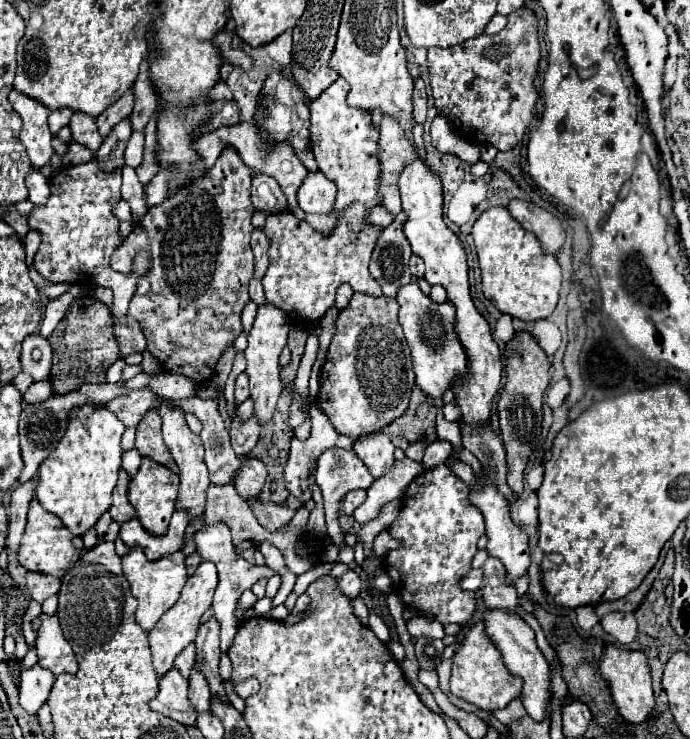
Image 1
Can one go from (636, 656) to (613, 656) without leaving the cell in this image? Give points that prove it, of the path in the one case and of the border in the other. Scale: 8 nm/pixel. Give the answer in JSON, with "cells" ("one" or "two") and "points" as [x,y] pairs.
{"cells":"one","points":[[625,668]]}

